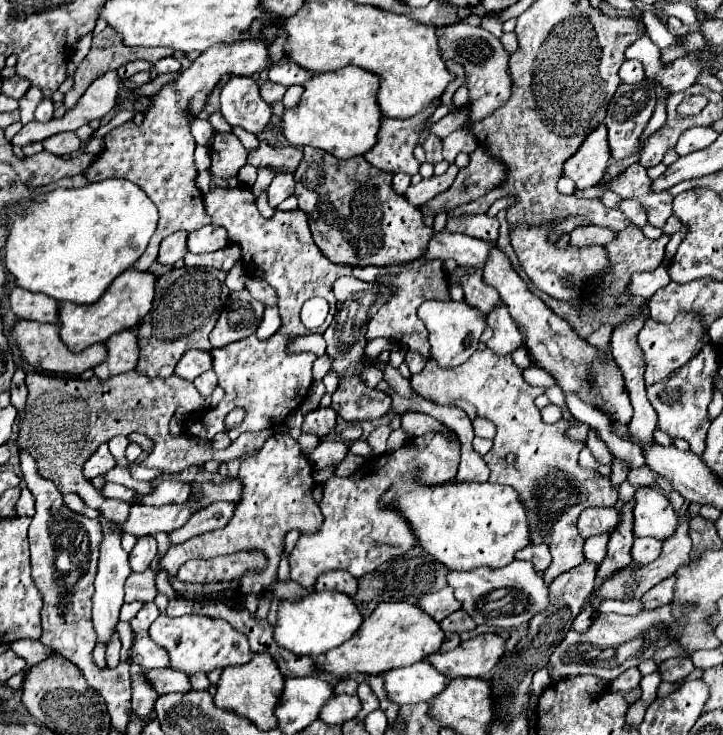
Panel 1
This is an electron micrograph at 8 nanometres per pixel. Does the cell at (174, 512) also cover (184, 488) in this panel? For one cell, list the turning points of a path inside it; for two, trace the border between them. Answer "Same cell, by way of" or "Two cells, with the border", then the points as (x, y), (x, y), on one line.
Two cells, with the border (138, 503), (157, 505), (158, 507), (169, 503), (185, 503), (192, 492)

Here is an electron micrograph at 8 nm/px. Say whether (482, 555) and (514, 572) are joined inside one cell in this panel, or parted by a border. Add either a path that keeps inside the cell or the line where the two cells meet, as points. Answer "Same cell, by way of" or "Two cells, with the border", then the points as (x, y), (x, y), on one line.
Two cells, with the border (450, 570), (472, 571), (480, 568), (497, 570), (498, 568), (506, 567), (516, 558)

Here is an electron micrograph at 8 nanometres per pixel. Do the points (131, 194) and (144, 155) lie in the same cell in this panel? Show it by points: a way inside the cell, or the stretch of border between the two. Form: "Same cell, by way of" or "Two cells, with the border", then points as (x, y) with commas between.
Two cells, with the border (90, 182), (121, 178), (132, 181), (147, 193), (149, 199), (157, 206), (160, 215), (156, 231), (151, 237), (148, 246)

